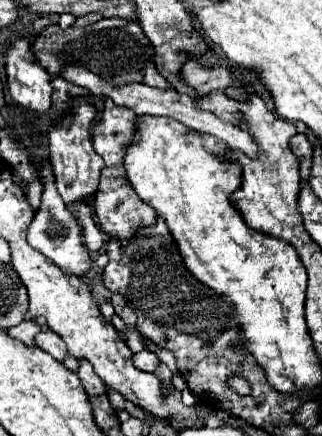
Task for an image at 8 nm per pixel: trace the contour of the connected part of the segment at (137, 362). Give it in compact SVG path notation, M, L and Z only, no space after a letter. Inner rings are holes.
M142 350L142 352L134 354L132 356L132 362L134 362L134 366L138 370L144 370L144 372L154 372L160 366L158 356L154 352L150 352L150 350Z

